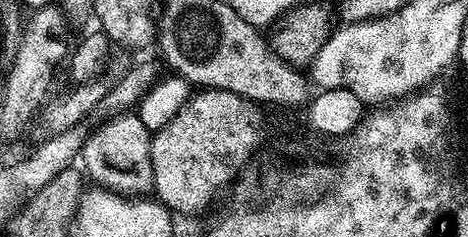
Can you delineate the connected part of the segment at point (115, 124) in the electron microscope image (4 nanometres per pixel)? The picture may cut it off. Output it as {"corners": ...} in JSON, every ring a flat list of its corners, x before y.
{"corners":[[117,113,114,115,117,115,114,117,114,119,109,119,106,121,106,123,99,124,93,132,88,132,88,134,85,135,85,146,82,147,79,152,80,162,81,159,83,162,85,162,86,168,84,167,84,170,87,172,87,175,87,170,89,170,89,175,91,178,93,178,92,182,94,184,100,185,111,191,120,191,122,194,126,194,130,197,134,196,136,193,148,192,153,185,153,170,151,169,151,133,147,129,147,125,143,125,143,121,137,116,136,113]]}

